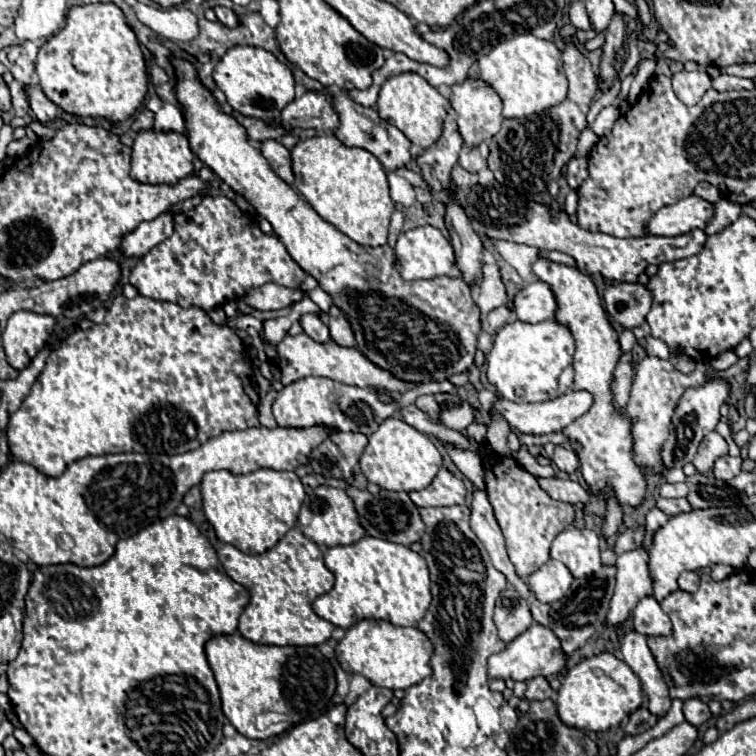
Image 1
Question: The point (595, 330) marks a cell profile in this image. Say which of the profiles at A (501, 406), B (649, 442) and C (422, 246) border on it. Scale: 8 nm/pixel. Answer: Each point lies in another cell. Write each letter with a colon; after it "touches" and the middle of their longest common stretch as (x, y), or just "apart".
A: touches (586, 411)
B: touches (633, 438)
C: apart

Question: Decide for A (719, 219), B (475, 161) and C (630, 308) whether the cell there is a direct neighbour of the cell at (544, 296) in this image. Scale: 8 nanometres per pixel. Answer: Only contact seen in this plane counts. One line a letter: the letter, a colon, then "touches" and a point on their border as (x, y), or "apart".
A: apart
B: apart
C: apart

